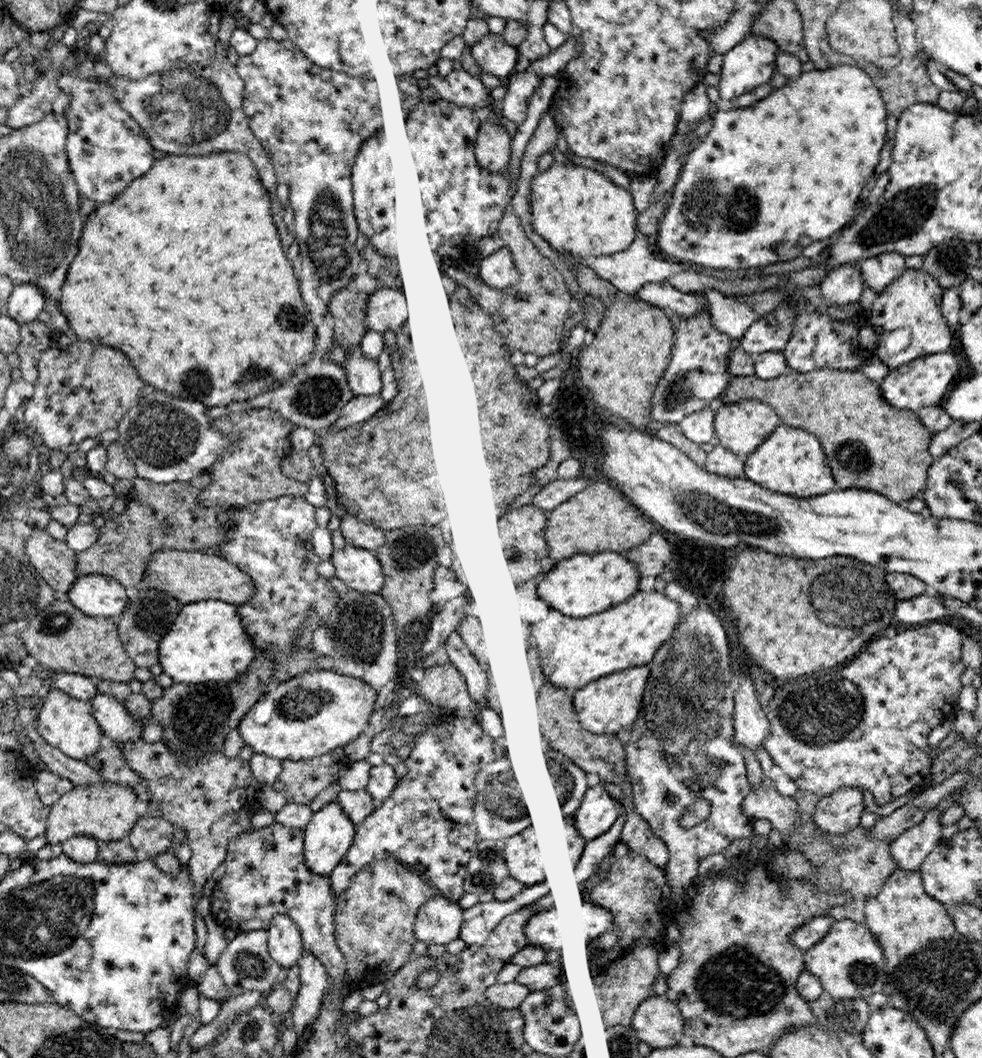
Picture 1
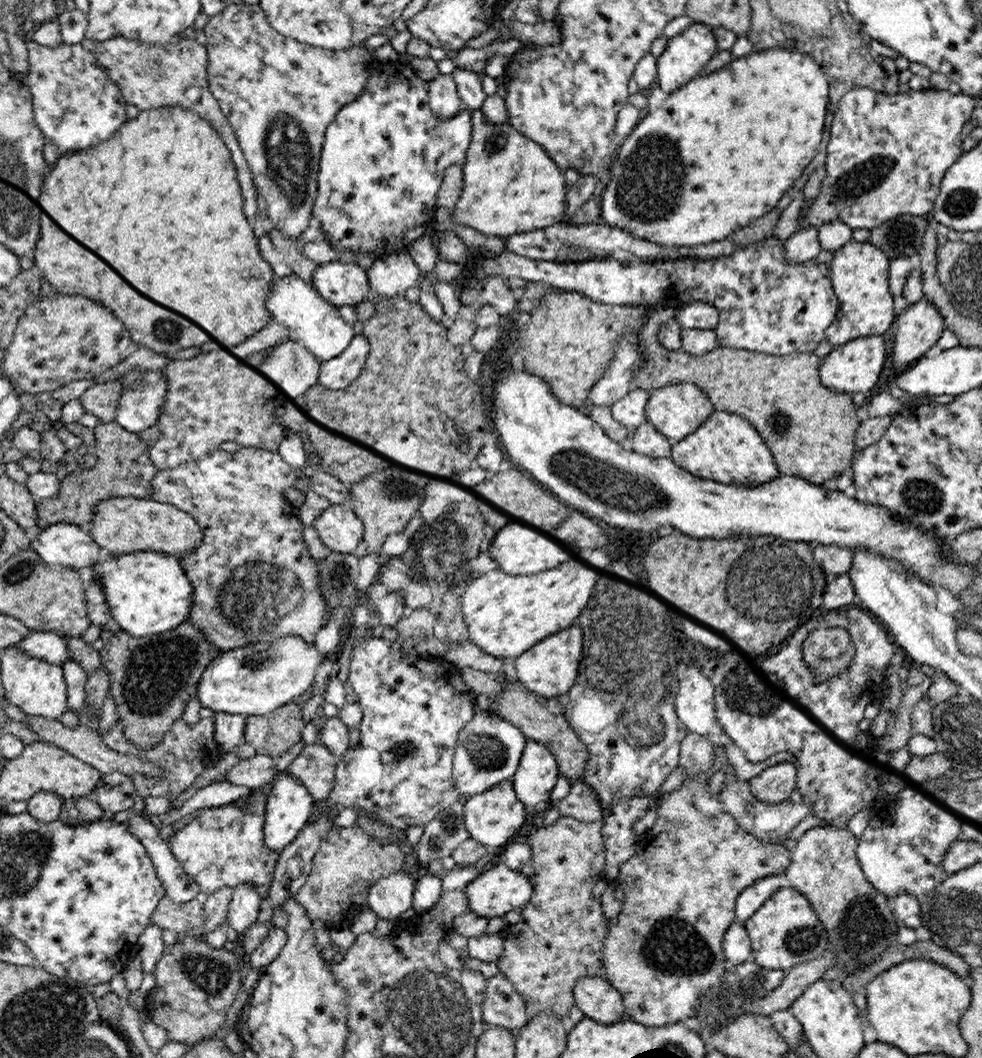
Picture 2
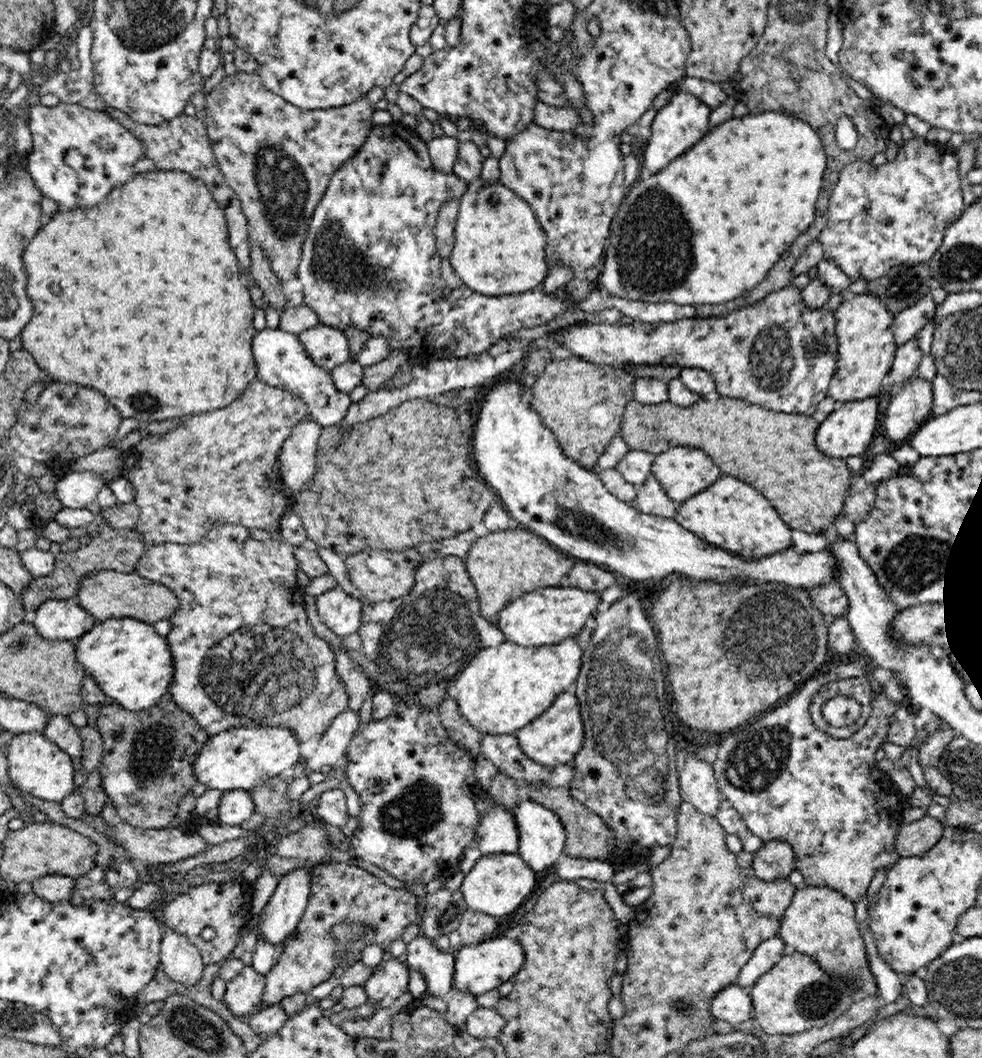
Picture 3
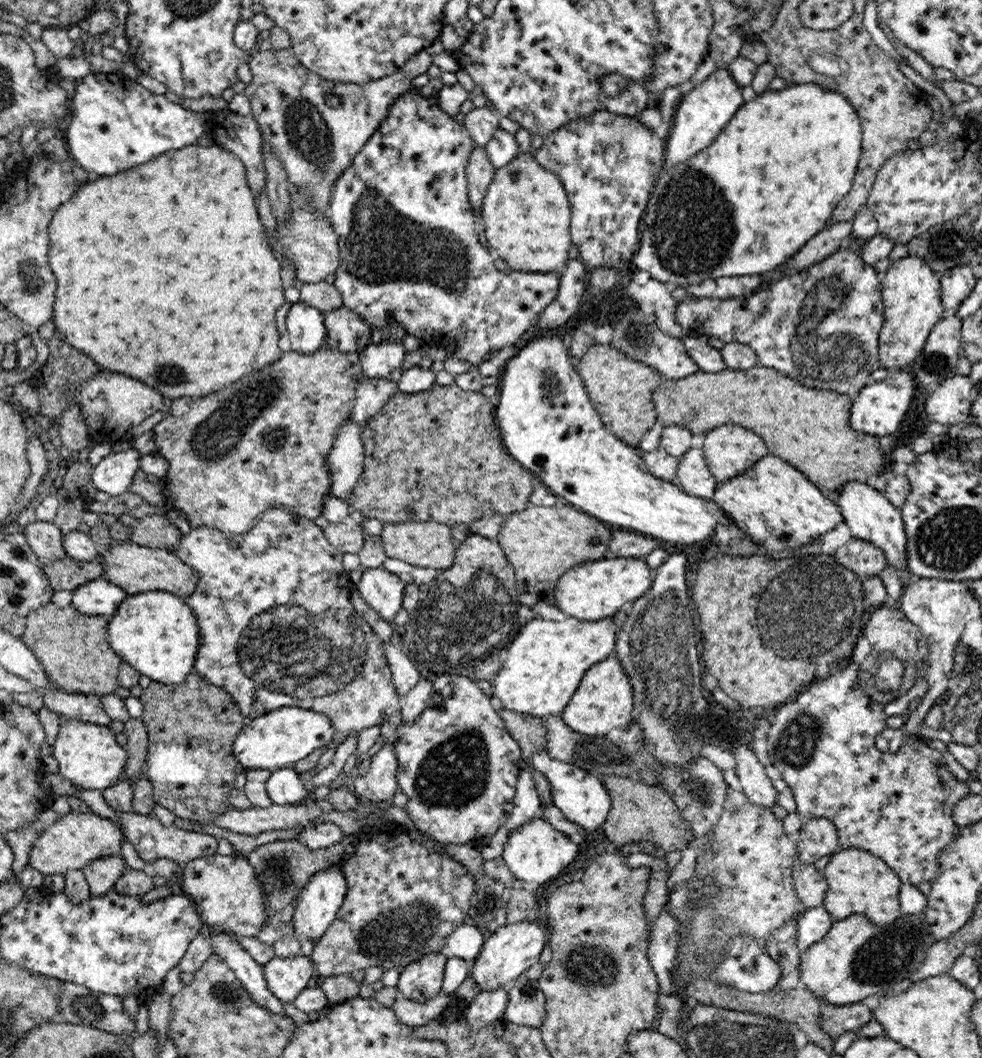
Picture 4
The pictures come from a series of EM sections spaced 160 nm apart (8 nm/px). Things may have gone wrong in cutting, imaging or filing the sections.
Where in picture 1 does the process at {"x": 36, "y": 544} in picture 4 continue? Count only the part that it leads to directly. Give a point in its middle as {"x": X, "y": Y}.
{"x": 54, "y": 558}

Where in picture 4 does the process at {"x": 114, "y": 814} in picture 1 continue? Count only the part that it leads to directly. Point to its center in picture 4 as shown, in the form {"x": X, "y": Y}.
{"x": 71, "y": 843}

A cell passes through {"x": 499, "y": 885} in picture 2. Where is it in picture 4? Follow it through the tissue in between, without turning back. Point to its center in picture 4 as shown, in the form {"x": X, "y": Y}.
{"x": 513, "y": 949}

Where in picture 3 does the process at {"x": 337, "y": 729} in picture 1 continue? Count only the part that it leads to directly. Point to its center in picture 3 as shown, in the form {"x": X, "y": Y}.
{"x": 241, "y": 758}

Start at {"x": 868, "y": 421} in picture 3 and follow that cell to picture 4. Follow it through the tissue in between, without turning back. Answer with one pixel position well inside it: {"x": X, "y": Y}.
{"x": 880, "y": 408}

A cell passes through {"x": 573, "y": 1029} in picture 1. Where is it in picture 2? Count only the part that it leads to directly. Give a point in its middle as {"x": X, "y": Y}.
{"x": 505, "y": 1008}

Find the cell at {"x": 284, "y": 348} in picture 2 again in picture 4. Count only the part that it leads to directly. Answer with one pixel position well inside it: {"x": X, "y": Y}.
{"x": 346, "y": 463}

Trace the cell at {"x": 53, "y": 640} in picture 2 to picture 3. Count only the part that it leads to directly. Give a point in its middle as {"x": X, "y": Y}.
{"x": 15, "y": 716}

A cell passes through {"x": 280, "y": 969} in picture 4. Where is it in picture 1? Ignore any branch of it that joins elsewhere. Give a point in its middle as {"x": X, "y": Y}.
{"x": 286, "y": 945}

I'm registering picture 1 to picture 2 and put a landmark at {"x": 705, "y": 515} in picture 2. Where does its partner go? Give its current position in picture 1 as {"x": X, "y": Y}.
{"x": 775, "y": 535}

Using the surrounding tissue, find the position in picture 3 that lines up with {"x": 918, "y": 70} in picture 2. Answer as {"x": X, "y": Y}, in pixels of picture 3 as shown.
{"x": 917, "y": 127}

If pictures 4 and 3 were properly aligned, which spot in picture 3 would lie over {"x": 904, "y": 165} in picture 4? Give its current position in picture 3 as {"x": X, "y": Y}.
{"x": 865, "y": 195}

